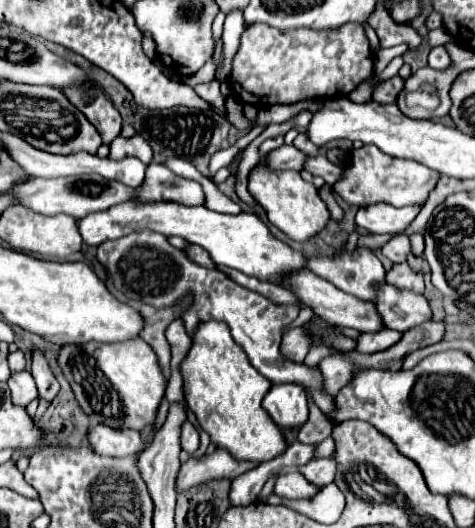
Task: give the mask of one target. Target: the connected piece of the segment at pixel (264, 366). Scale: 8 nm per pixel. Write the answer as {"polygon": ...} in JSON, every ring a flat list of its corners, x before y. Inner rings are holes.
{"polygon":[[151,230,127,234,115,242,103,242,103,246,97,246,97,260,111,272,117,290,121,290,125,296,135,294,147,304,169,306,185,292,193,292,195,302,191,310,181,314,189,336,195,334,201,322,225,322,233,340,245,350,251,364,265,378,269,378,273,384,301,384,311,392,313,402,321,408,323,414,331,414,335,410,335,396,327,396,327,390,323,390,323,374,319,374,319,366,311,368,307,364,297,364,279,354,283,330,299,316,299,306,273,304,265,296,239,286,221,270,207,270,193,264,185,252,173,248,163,234,155,234]]}

